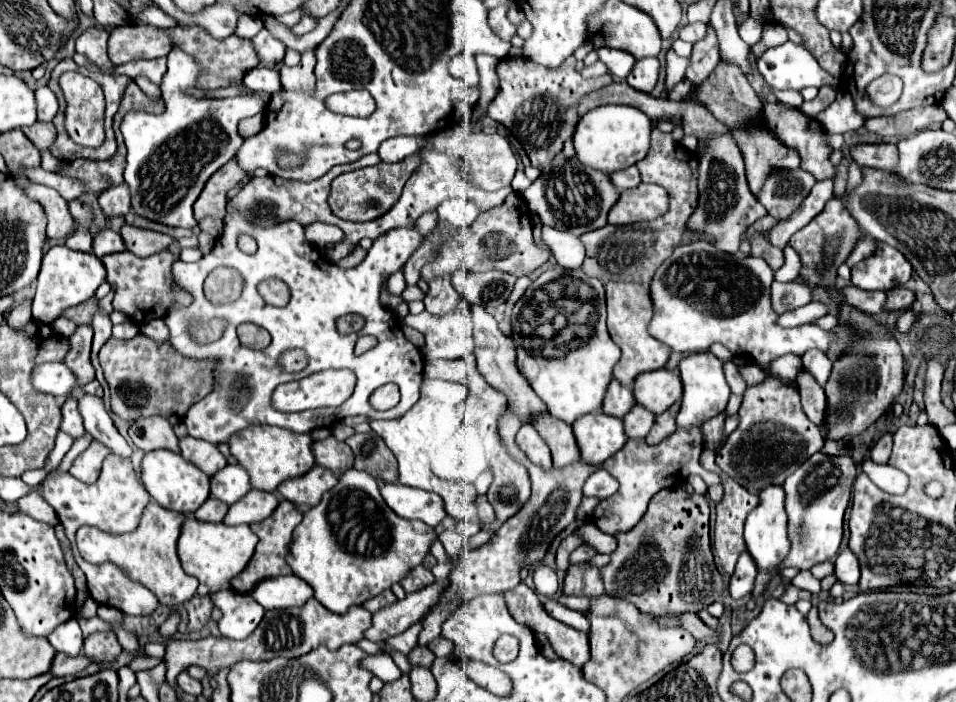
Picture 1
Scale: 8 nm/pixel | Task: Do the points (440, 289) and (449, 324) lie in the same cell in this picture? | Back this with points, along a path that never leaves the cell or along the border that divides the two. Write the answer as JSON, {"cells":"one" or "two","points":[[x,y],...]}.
{"cells":"two","points":[[425,310],[428,311],[428,313],[437,316],[452,314],[453,312],[456,312],[458,310],[459,304],[462,302],[462,300]]}

